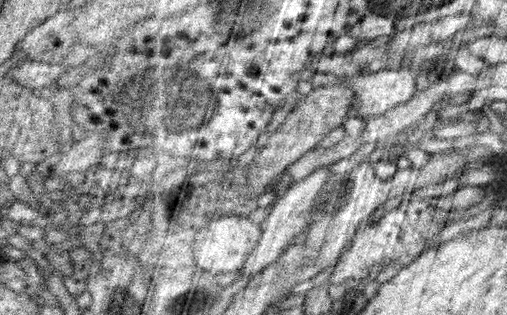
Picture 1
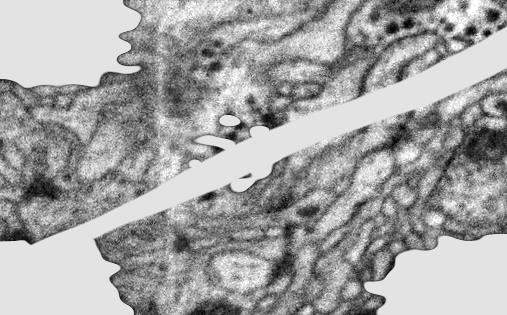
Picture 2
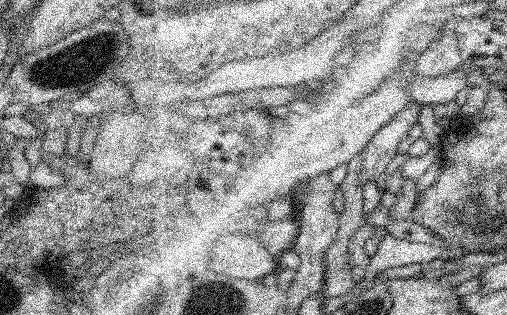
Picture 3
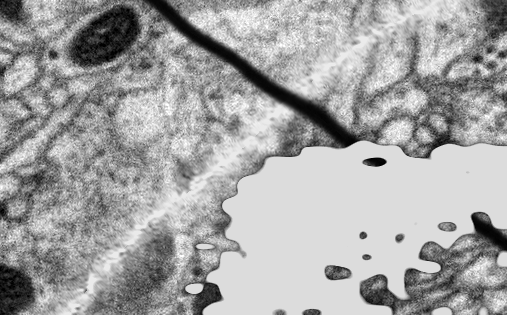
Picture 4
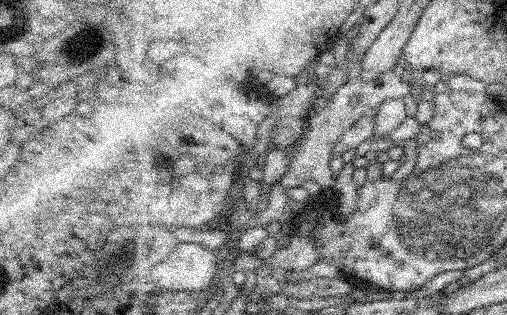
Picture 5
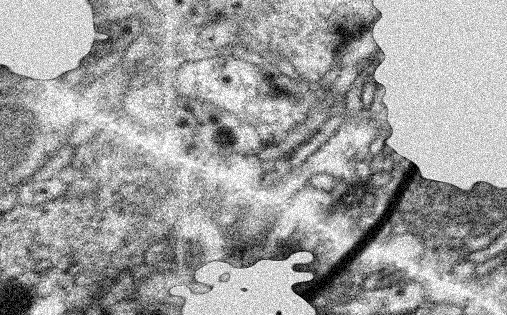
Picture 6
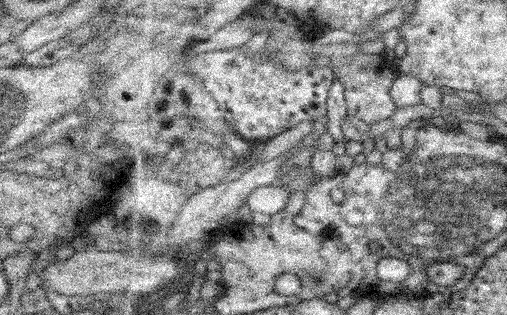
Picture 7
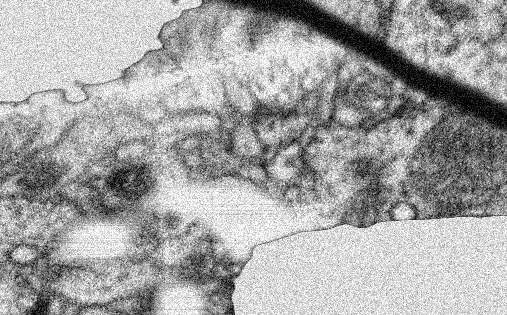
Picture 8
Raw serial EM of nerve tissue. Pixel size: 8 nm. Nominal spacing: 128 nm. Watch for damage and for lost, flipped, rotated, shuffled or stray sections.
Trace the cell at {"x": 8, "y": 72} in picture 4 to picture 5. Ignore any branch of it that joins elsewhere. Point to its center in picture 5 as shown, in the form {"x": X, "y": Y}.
{"x": 0, "y": 70}

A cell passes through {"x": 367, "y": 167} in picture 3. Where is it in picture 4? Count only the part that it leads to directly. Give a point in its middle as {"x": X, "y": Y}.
{"x": 398, "y": 133}

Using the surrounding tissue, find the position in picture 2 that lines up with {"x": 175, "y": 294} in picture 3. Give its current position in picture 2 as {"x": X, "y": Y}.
{"x": 172, "y": 309}

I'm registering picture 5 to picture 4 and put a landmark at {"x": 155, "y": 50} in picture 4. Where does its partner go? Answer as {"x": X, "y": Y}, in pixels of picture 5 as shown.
{"x": 121, "y": 67}

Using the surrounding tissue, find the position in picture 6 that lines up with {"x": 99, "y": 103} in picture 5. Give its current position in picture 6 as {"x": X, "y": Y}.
{"x": 129, "y": 96}

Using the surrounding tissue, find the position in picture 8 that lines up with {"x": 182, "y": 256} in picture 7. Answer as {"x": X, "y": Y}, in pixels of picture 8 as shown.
{"x": 212, "y": 248}

